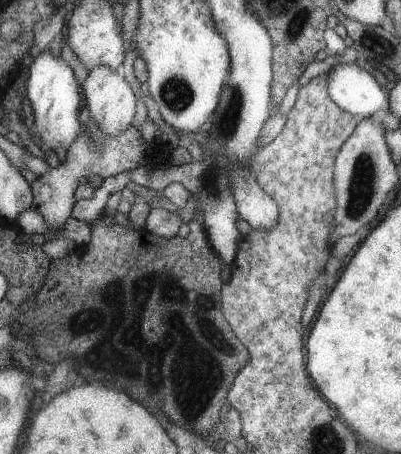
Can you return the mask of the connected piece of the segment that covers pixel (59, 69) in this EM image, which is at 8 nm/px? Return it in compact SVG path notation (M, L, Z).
M53 51L41 54L32 63L30 70L27 88L34 113L35 134L44 149L52 149L57 154L59 149L66 149L69 152L84 132L80 118L84 110L84 96L80 90L78 76L74 68Z

